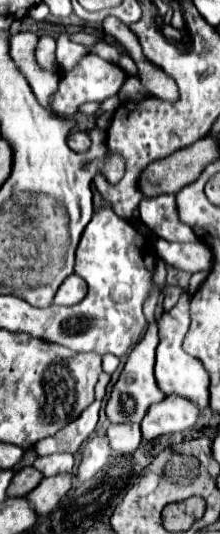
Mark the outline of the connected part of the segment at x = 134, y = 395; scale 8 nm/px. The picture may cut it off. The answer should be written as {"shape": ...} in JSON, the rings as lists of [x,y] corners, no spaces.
{"shape":[[[154,290],[148,297],[144,304],[143,311],[148,321],[147,333],[143,335],[141,343],[137,343],[137,347],[133,347],[133,351],[129,353],[127,357],[127,363],[121,371],[121,377],[119,381],[113,385],[113,391],[111,391],[111,397],[107,401],[107,419],[111,423],[125,423],[125,421],[131,421],[131,423],[141,423],[145,413],[149,411],[149,407],[153,403],[159,403],[165,399],[163,391],[157,387],[155,383],[155,377],[153,377],[153,365],[155,365],[155,349],[159,345],[159,335],[157,335],[157,325],[155,325],[154,312],[157,306],[158,297],[160,292]]]}

